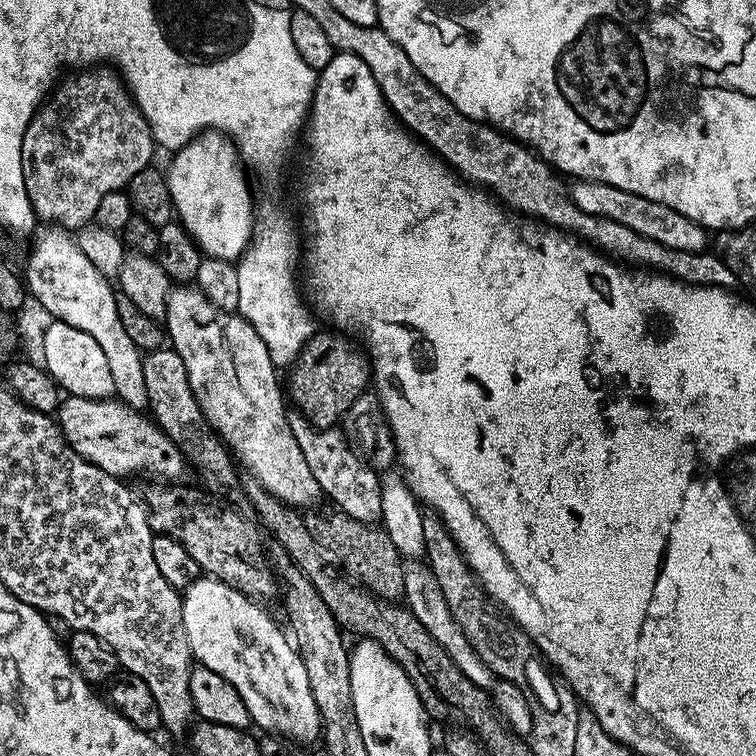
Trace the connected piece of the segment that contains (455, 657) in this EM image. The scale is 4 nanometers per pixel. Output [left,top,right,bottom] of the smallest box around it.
[402,558,497,688]

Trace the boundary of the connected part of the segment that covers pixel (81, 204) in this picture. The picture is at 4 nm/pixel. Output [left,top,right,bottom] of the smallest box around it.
[22,66,158,230]

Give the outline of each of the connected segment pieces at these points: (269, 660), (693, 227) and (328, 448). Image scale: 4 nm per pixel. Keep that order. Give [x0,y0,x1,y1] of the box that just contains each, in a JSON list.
[[182,579,322,746],[570,180,709,252],[289,415,382,524]]

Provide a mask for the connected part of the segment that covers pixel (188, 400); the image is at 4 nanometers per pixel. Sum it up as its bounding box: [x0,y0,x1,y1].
[142,346,238,494]

